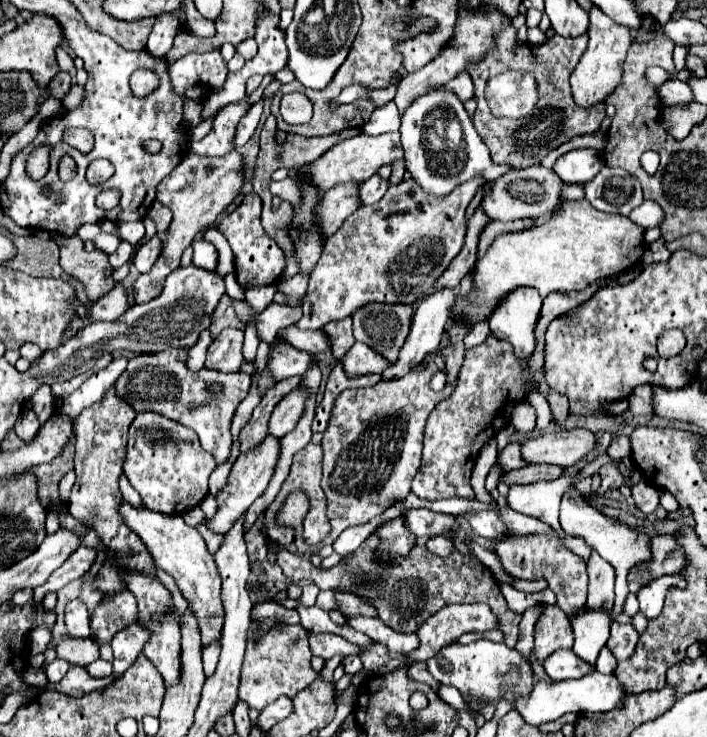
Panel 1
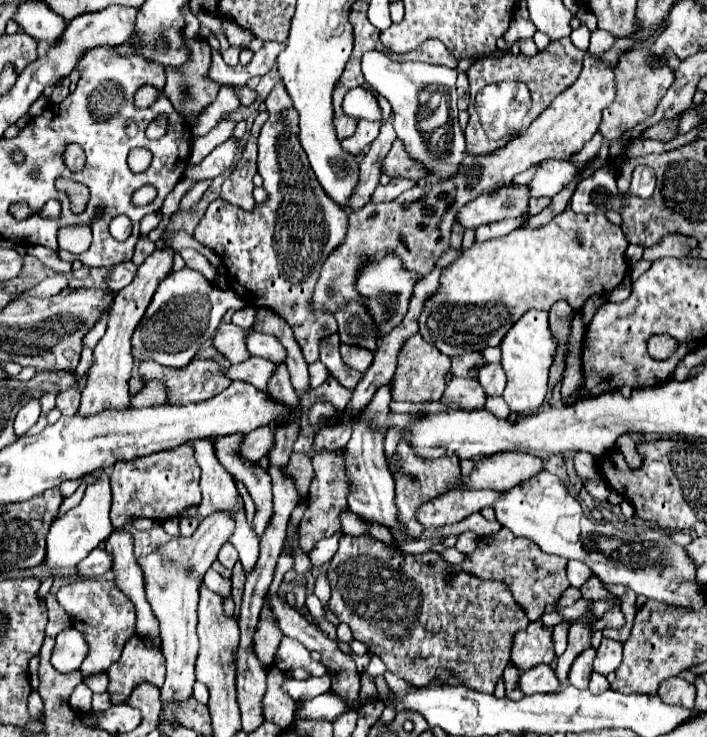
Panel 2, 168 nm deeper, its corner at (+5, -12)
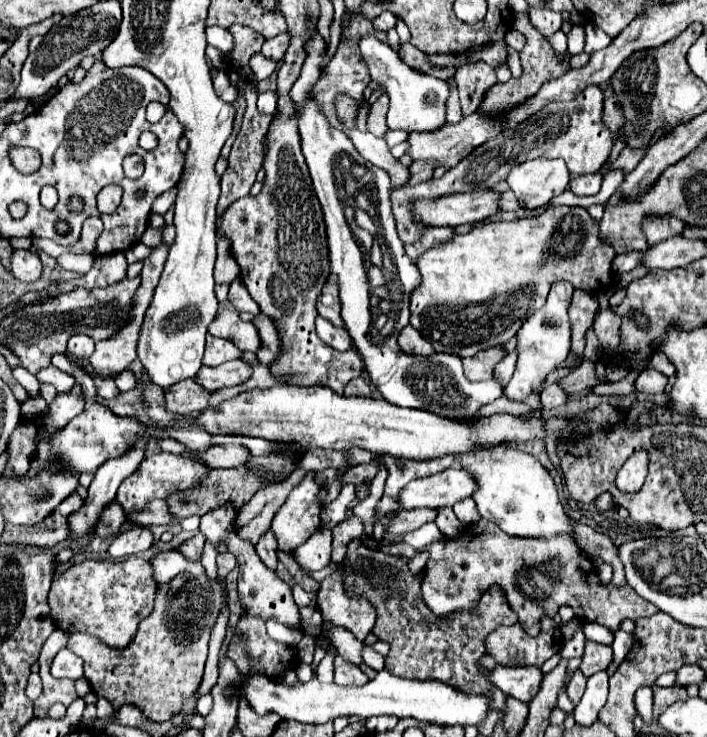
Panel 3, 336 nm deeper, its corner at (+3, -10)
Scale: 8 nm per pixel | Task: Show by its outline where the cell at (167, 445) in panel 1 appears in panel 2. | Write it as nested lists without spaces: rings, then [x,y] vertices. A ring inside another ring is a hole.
[[[190,444],[172,448],[172,452],[156,452],[140,460],[118,460],[110,472],[112,484],[112,526],[122,528],[132,516],[144,516],[158,522],[178,516],[182,510],[198,506],[200,494],[200,468],[194,460]]]

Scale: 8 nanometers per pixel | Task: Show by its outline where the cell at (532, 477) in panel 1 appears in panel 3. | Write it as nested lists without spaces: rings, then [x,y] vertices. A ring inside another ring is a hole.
[[[416,508],[416,510],[402,510],[396,516],[390,518],[386,526],[386,534],[406,534],[416,528],[420,528],[426,522],[432,522],[436,518],[436,510],[430,508]]]

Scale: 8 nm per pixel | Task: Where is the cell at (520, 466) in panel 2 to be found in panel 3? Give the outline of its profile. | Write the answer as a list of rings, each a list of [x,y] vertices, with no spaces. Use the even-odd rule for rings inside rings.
[[[448,468],[428,478],[418,478],[404,486],[398,494],[398,506],[402,510],[412,508],[440,508],[454,506],[456,502],[472,496],[476,482],[462,468]]]

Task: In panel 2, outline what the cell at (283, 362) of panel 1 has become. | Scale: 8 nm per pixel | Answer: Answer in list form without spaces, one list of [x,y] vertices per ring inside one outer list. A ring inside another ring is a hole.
[[[250,358],[242,364],[234,364],[230,370],[226,370],[226,376],[232,380],[244,380],[254,384],[260,390],[268,388],[268,380],[272,378],[272,374],[276,372],[276,364],[272,364],[270,360],[264,358]]]

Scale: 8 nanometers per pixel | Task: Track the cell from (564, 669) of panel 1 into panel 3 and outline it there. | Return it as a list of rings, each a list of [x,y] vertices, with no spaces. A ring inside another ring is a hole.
[[[496,666],[486,674],[492,686],[500,688],[506,696],[514,696],[522,702],[530,702],[542,682],[540,668],[526,666],[526,668],[508,668],[508,666]]]

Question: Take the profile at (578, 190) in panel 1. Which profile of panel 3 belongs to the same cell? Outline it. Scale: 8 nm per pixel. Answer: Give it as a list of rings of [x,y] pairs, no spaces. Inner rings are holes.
[[[510,190],[500,194],[500,198],[498,198],[498,208],[500,208],[502,212],[514,212],[514,210],[522,210],[522,208],[518,208],[518,200],[514,193]]]

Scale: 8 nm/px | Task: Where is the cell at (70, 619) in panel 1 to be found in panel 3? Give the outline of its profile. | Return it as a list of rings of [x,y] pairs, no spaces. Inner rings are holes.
[[[68,648],[60,650],[52,662],[52,676],[54,678],[70,678],[70,680],[78,680],[82,678],[84,668],[82,668],[82,658],[78,658],[74,652],[70,652]]]

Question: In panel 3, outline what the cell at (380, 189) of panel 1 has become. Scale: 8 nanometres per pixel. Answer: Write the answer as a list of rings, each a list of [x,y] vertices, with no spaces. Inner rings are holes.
[[[414,162],[410,166],[410,172],[412,172],[412,178],[408,182],[408,186],[414,186],[414,184],[420,184],[420,182],[428,182],[432,176],[434,176],[434,170],[438,168],[438,162]]]

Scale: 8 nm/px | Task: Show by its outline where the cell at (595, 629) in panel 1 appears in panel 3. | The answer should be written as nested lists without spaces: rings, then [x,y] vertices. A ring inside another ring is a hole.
[[[578,670],[578,672],[574,672],[574,676],[572,676],[572,680],[570,680],[568,688],[566,688],[566,694],[568,694],[568,698],[570,698],[574,704],[578,704],[580,698],[582,698],[582,694],[584,694],[584,688],[586,688],[586,678],[584,678],[582,672]]]

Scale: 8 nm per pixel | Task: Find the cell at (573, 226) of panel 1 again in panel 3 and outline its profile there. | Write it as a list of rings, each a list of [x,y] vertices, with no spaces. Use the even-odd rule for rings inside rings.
[[[552,206],[530,218],[512,222],[482,222],[468,234],[456,234],[452,240],[426,250],[416,260],[422,282],[410,296],[410,324],[434,346],[436,352],[460,358],[474,356],[490,346],[506,344],[512,336],[516,336],[526,318],[544,306],[550,286],[558,280],[570,282],[574,288],[586,292],[608,290],[614,284],[610,270],[614,256],[612,246],[600,242],[598,224],[592,222],[586,208]]]

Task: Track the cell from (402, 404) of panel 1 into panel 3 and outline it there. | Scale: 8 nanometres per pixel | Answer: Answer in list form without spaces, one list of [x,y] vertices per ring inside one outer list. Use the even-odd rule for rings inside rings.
[[[410,324],[400,332],[398,336],[398,344],[406,354],[432,354],[432,346],[430,342],[426,342],[426,338],[422,338],[422,334],[418,334],[418,330],[414,330]]]

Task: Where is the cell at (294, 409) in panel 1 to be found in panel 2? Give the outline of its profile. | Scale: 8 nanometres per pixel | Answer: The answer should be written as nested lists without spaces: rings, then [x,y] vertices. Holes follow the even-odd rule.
[[[256,428],[256,432],[246,434],[242,442],[242,456],[248,460],[260,460],[262,456],[268,456],[268,452],[274,446],[274,432],[272,428]]]

